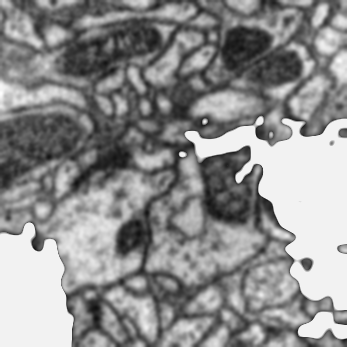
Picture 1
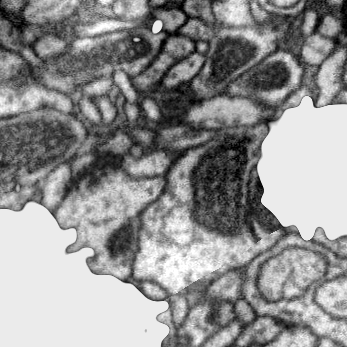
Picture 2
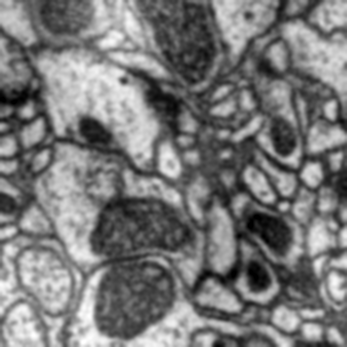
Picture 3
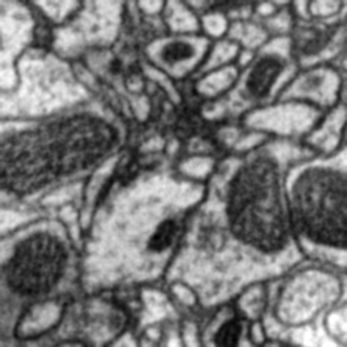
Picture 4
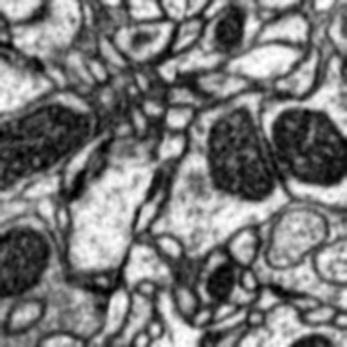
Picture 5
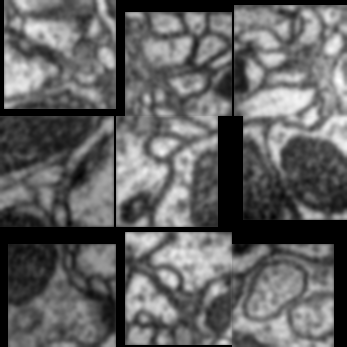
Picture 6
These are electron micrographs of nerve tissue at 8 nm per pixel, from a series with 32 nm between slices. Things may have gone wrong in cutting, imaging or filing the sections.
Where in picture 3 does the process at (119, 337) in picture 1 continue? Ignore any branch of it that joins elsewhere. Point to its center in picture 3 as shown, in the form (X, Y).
(6, 111)

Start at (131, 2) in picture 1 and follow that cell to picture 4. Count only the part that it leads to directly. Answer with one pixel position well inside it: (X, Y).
(180, 20)

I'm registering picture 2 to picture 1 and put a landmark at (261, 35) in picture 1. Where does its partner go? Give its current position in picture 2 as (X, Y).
(249, 43)

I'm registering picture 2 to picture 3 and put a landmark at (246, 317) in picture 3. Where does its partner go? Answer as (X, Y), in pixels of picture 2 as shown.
(312, 88)

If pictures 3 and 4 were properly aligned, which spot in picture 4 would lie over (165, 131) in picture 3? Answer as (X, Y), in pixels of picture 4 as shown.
(163, 169)

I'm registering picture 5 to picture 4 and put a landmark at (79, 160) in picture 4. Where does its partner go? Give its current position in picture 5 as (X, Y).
(50, 154)

